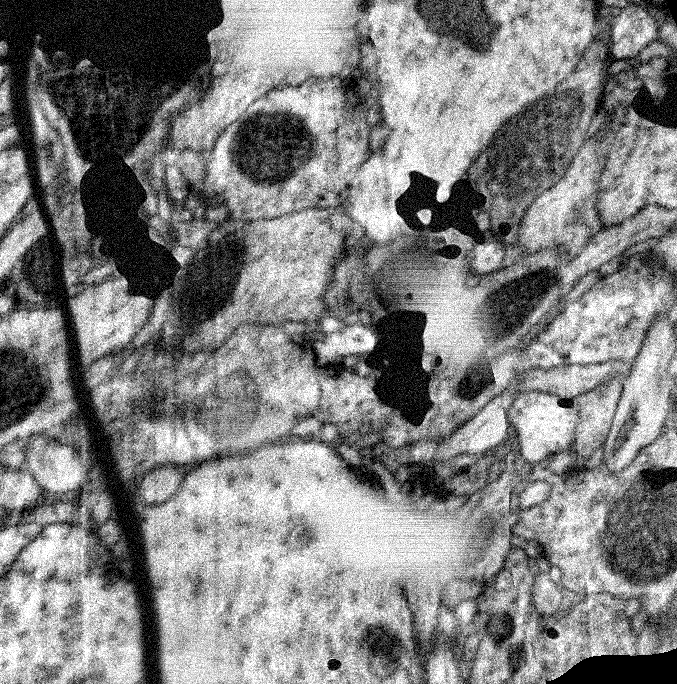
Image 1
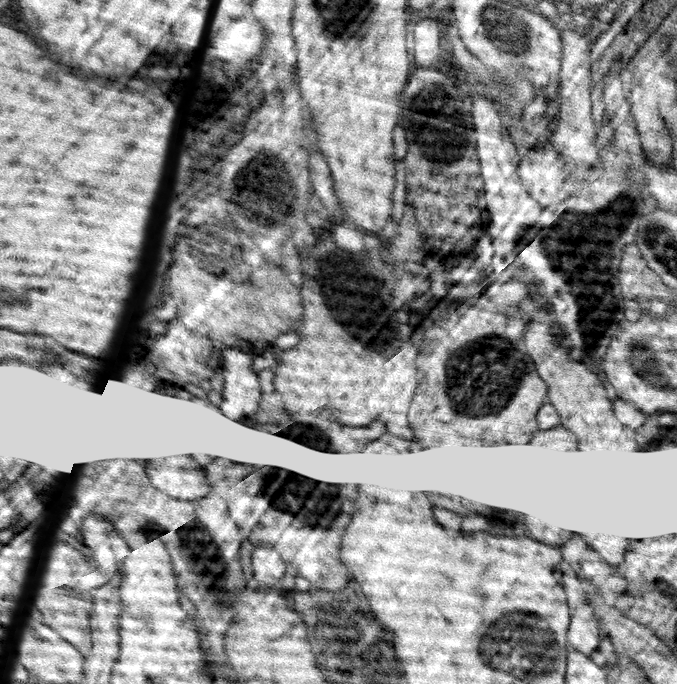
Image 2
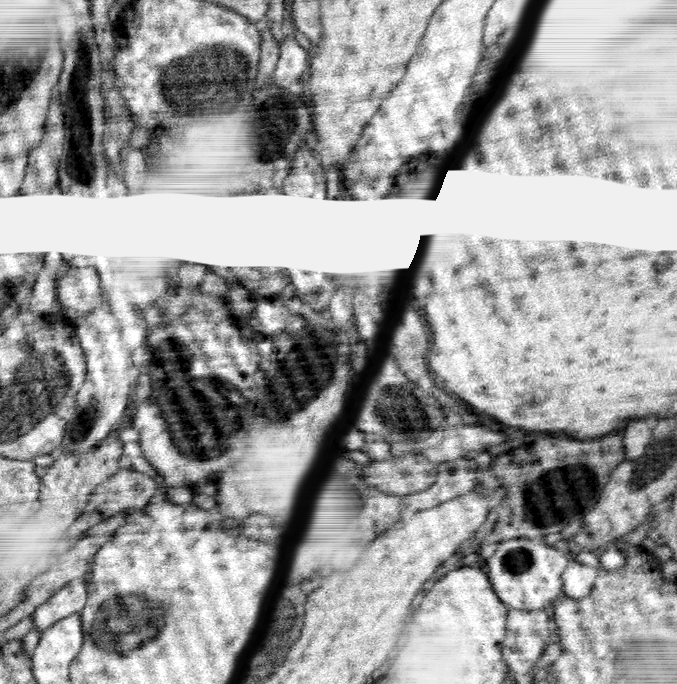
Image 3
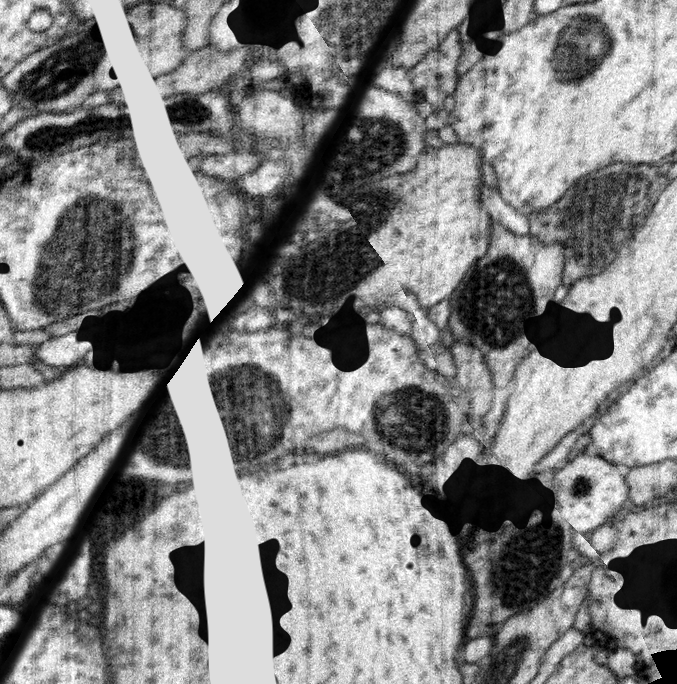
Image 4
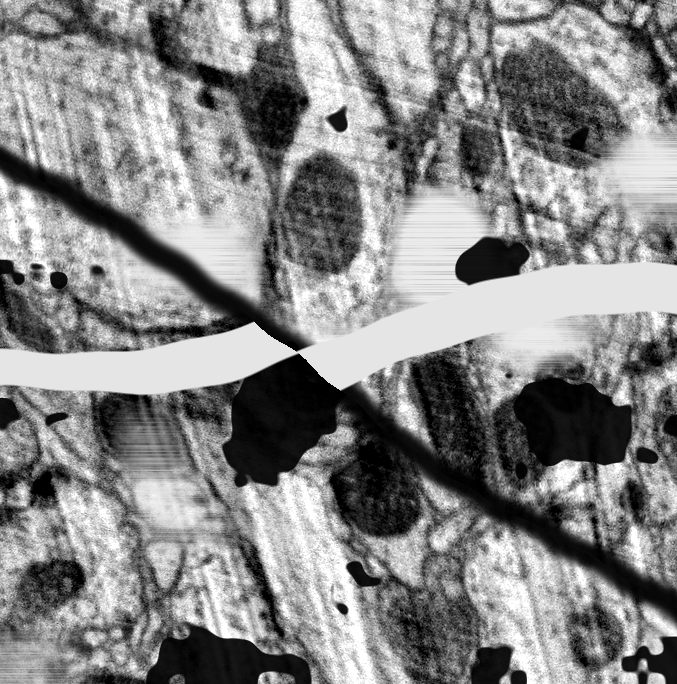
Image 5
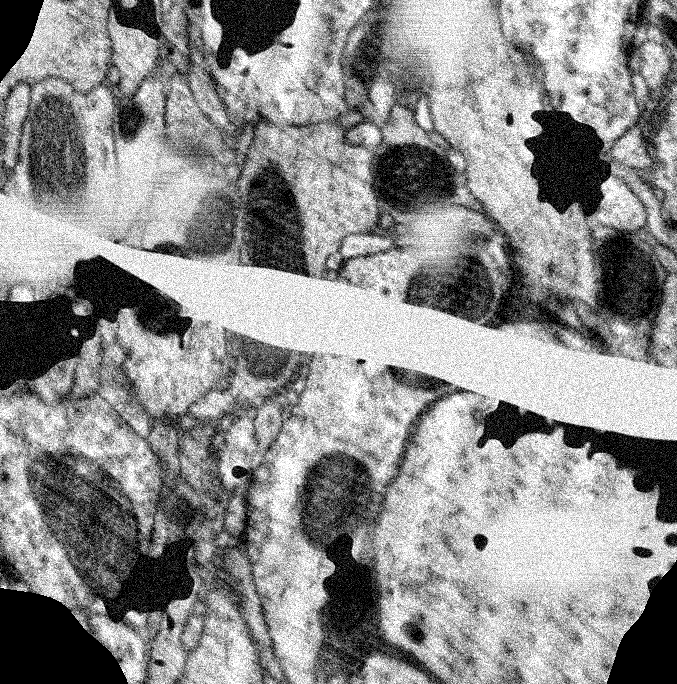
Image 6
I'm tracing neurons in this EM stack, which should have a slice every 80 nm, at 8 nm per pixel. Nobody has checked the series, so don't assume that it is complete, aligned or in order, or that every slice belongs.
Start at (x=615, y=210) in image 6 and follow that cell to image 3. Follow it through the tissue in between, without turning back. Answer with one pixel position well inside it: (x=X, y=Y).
(x=523, y=577)

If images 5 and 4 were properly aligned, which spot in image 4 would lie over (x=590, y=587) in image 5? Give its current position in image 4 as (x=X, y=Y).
(x=542, y=64)

